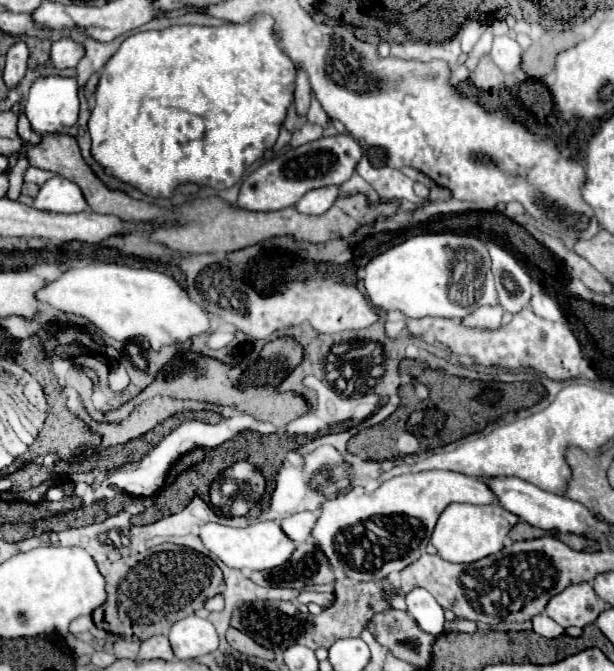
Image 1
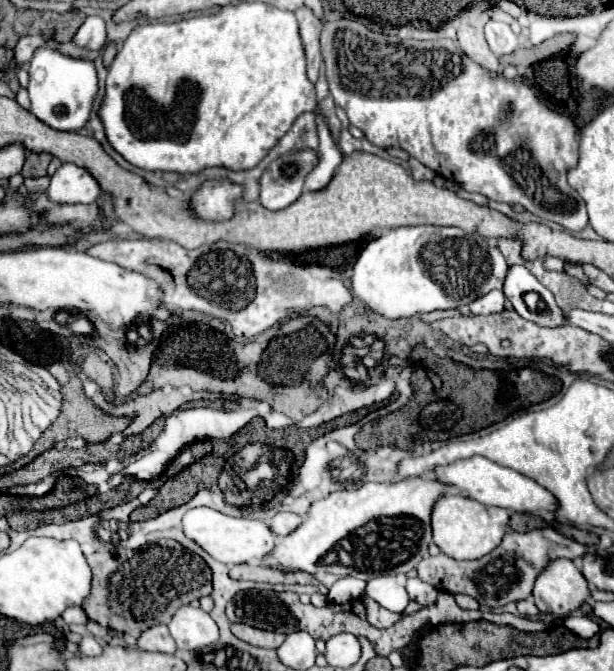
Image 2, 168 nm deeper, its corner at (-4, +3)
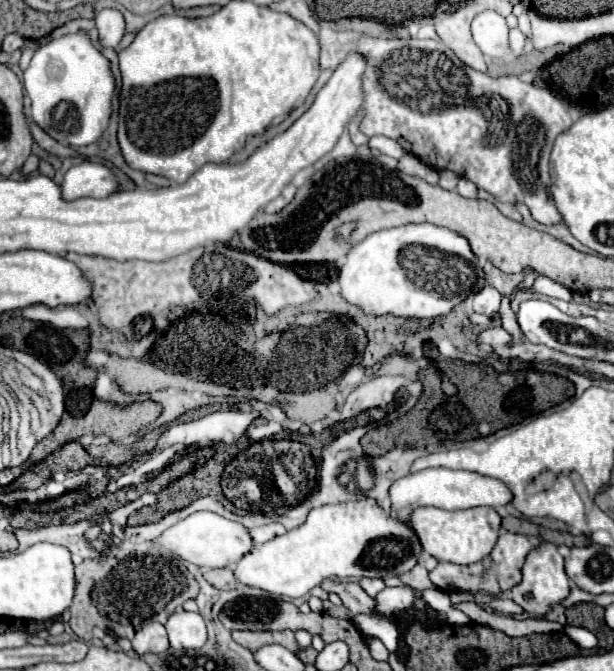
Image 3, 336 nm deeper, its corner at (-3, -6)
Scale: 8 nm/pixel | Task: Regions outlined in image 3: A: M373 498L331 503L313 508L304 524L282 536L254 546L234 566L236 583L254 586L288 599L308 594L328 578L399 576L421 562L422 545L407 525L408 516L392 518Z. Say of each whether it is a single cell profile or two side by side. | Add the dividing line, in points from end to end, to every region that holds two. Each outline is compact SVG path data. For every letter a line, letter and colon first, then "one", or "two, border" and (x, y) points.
A: one

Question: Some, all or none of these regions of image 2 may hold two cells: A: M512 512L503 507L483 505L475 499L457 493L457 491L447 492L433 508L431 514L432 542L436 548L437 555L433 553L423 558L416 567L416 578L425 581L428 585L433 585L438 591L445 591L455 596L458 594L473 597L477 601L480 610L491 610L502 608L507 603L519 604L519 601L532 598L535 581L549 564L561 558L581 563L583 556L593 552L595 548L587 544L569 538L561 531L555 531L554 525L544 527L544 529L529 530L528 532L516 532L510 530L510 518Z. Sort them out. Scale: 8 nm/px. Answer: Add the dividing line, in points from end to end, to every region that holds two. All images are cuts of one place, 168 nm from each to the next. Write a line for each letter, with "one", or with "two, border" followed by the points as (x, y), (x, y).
A: two, border (509, 529), (495, 548), (478, 558), (458, 559), (439, 550), (437, 551)

